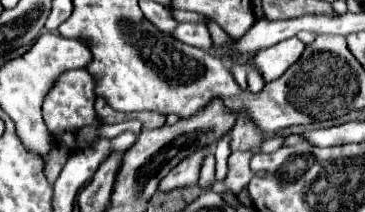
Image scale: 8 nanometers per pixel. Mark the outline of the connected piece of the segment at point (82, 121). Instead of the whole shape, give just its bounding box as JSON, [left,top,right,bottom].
[42,70,142,152]

